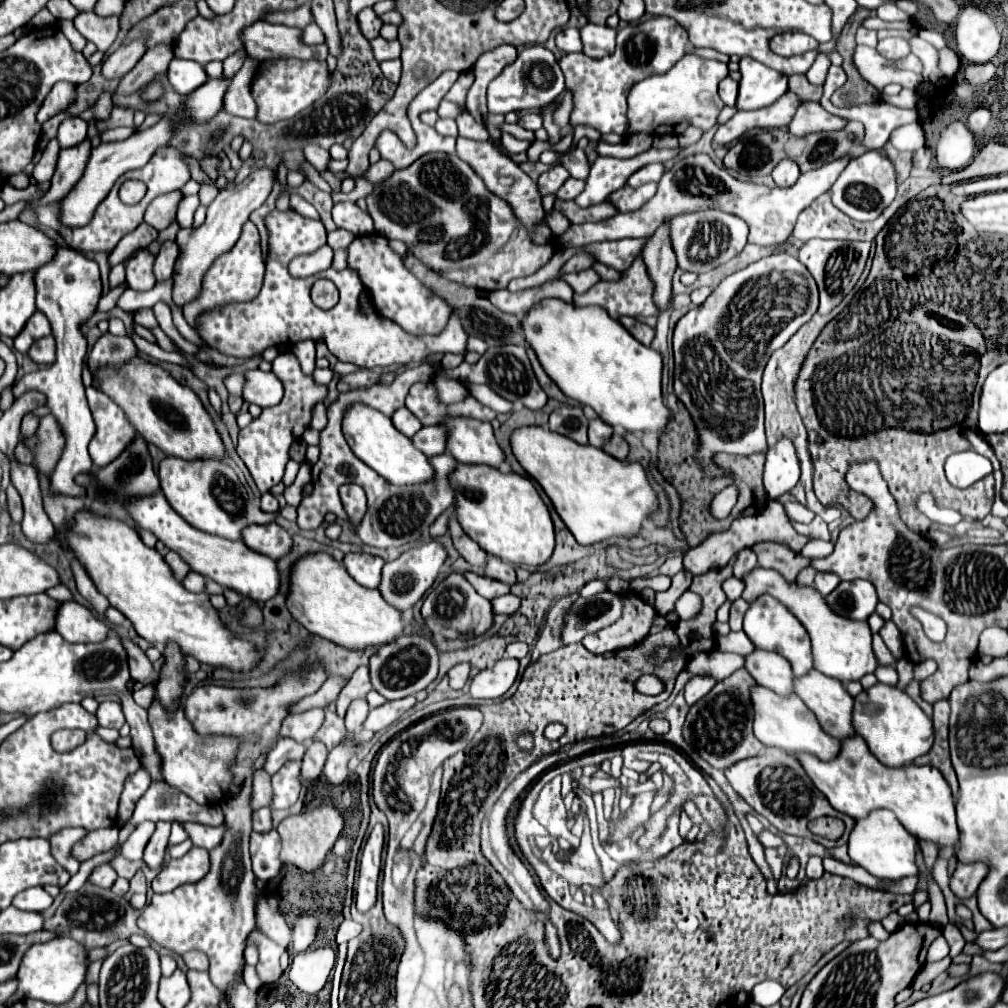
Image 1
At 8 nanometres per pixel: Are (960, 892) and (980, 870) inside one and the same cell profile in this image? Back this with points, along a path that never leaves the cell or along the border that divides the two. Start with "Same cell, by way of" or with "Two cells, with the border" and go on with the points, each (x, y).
Same cell, by way of (966, 894)

